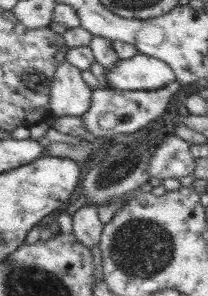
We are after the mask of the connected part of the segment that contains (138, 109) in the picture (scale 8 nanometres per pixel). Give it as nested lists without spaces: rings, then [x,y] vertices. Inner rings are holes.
[[[174,80],[163,88],[151,90],[121,90],[112,87],[92,89],[90,107],[82,118],[86,122],[86,128],[95,135],[95,138],[112,138],[118,133],[134,133],[142,127],[145,128],[150,121],[155,121],[164,115],[172,97],[180,87],[182,85]],[[106,113],[112,113],[116,119],[116,125],[112,129],[104,129],[100,126],[98,119]]]

